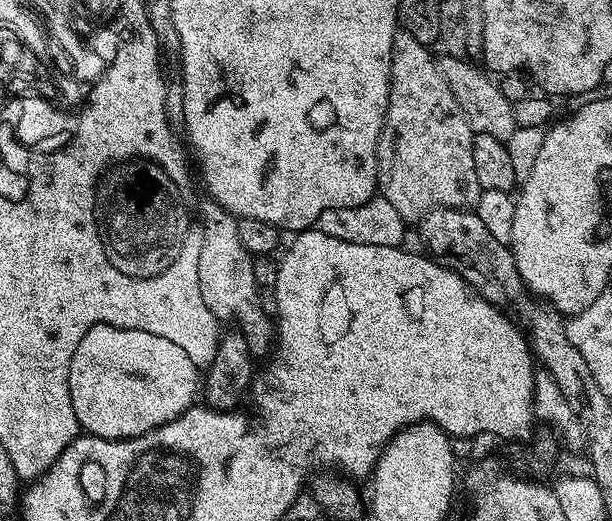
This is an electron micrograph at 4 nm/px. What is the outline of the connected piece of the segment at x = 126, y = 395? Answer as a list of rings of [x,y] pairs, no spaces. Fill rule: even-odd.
[[[99,323],[82,337],[70,361],[68,396],[71,412],[77,415],[79,426],[87,434],[97,435],[100,439],[133,439],[166,425],[193,406],[195,395],[197,398],[198,369],[194,361],[190,361],[186,350],[174,345],[174,341],[154,337],[154,333]]]

